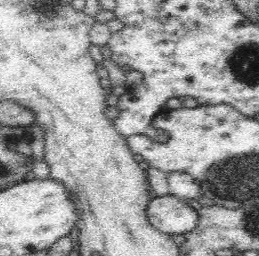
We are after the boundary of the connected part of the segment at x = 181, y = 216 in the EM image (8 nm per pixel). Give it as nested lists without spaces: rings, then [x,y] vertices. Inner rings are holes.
[[[171,195],[150,200],[146,216],[156,230],[169,235],[186,234],[198,226],[197,210]]]

